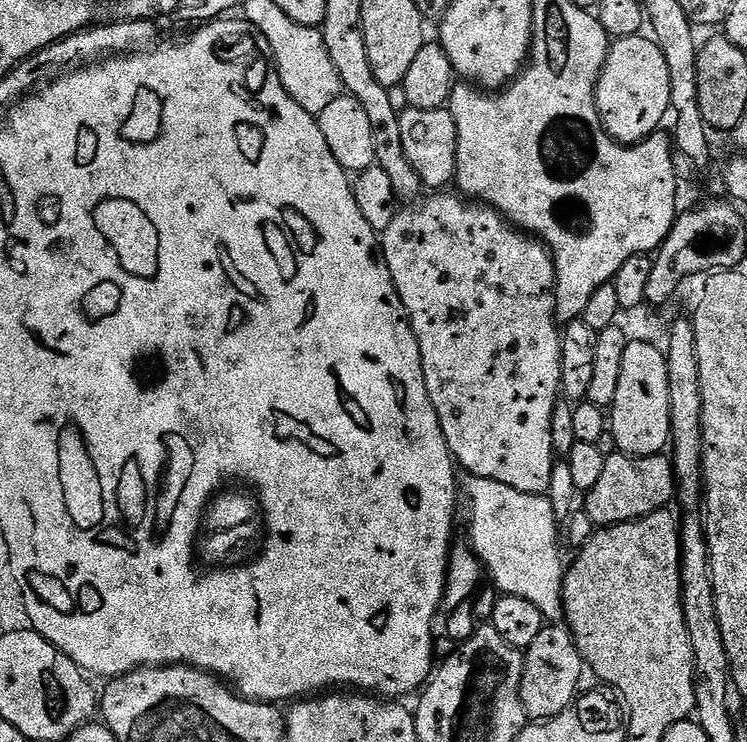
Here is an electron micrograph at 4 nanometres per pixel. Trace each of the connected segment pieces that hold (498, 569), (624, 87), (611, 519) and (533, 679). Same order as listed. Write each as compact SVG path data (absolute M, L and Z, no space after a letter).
M474 476L467 482L469 484L465 488L463 485L462 492L463 495L464 492L468 495L468 500L472 503L472 525L468 528L472 535L470 547L476 551L476 557L483 564L487 579L496 583L497 593L534 602L545 621L563 621L566 560L560 557L560 548L556 545L558 521L547 495L526 494L522 490L514 490L514 486L502 486L502 482L494 482L490 478Z
M641 34L616 40L609 47L600 81L596 84L596 108L600 111L600 121L604 124L605 130L620 144L638 144L661 127L660 123L663 122L664 115L669 115L671 107L670 70L655 39Z
M619 451L613 456L606 456L606 470L602 470L594 490L583 497L582 508L592 519L593 525L625 524L667 509L675 496L676 472L667 455L628 456Z
M545 626L524 652L520 693L524 713L529 721L543 722L554 718L562 710L573 707L584 672L586 673L586 665L567 627Z

